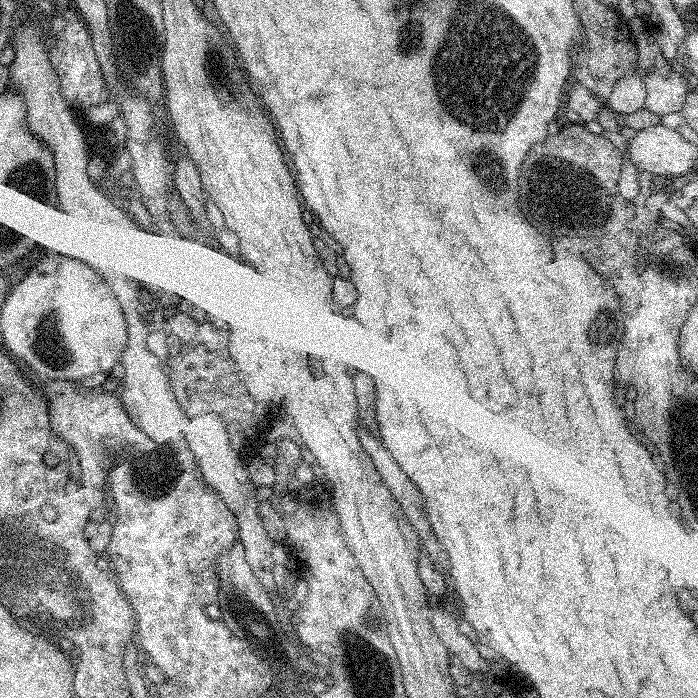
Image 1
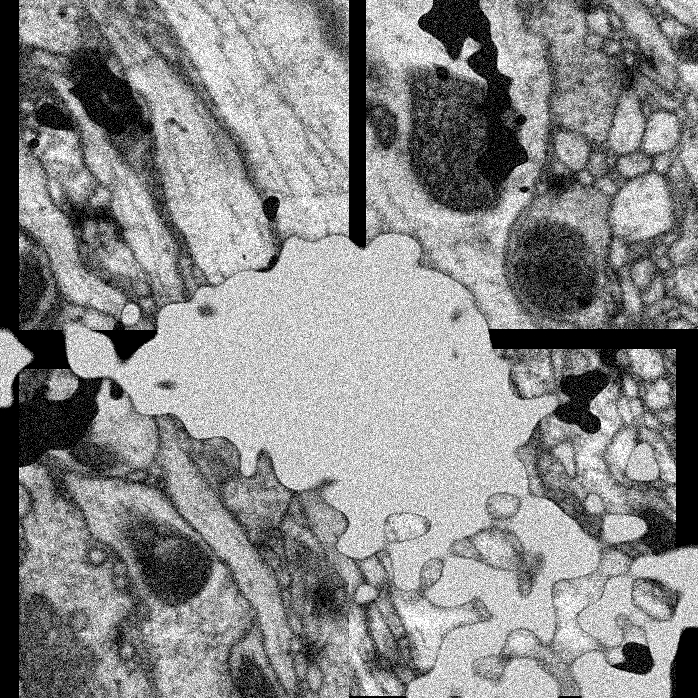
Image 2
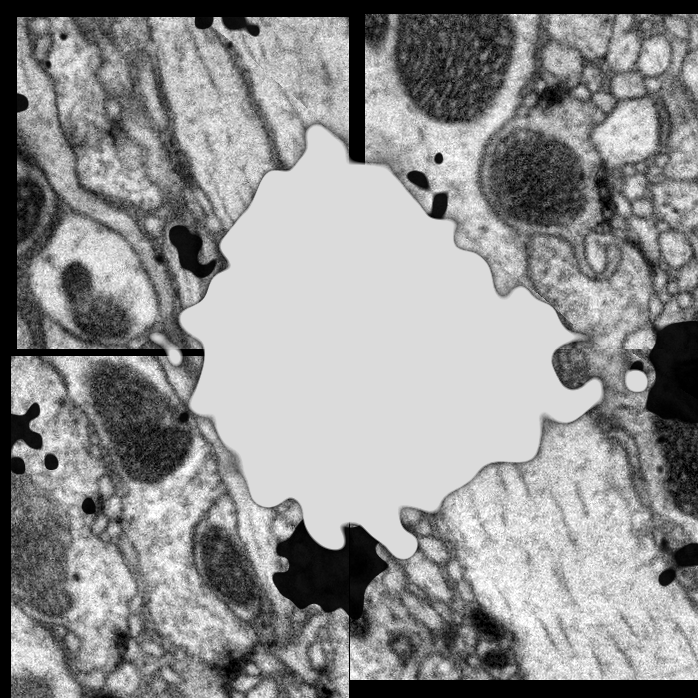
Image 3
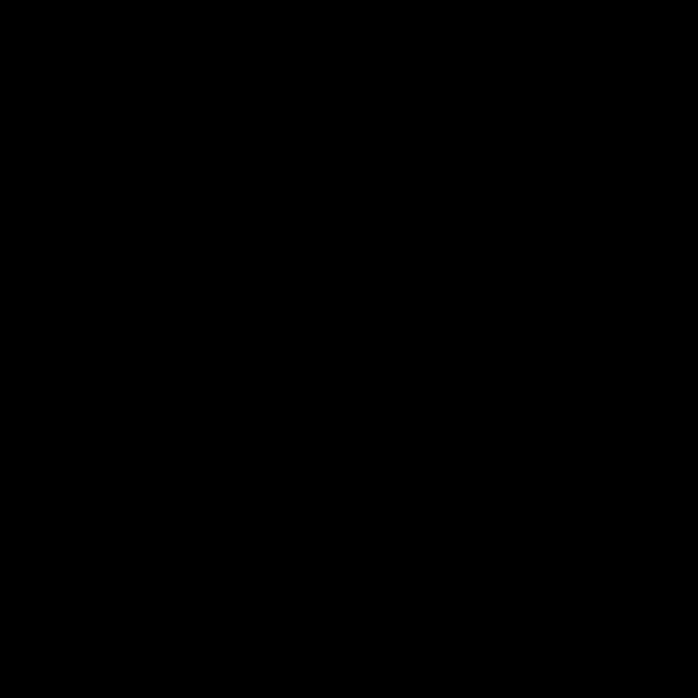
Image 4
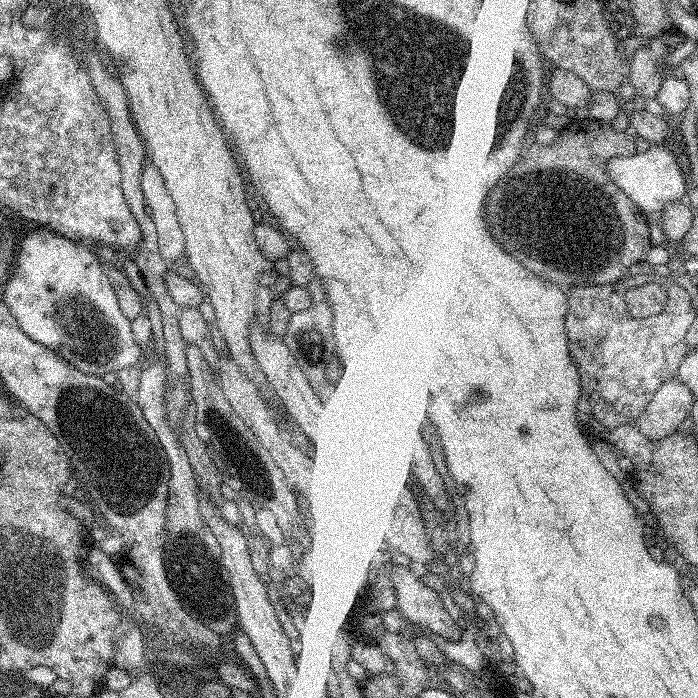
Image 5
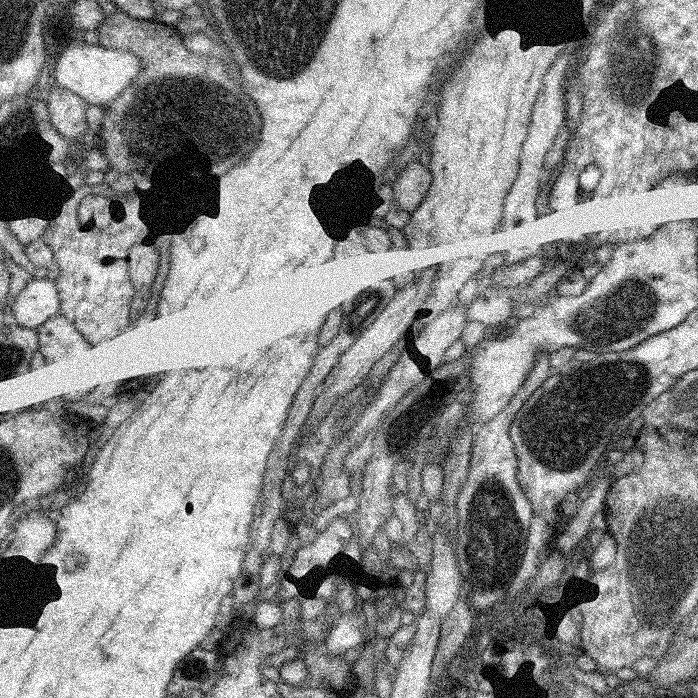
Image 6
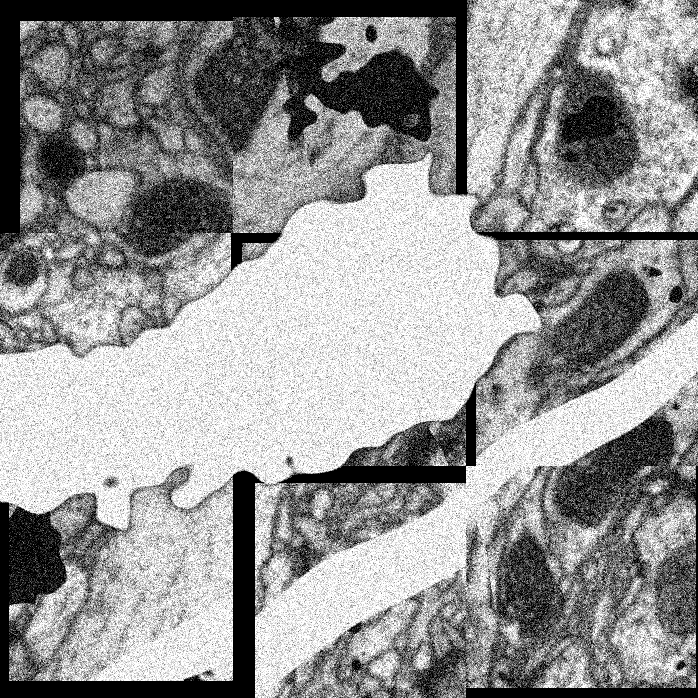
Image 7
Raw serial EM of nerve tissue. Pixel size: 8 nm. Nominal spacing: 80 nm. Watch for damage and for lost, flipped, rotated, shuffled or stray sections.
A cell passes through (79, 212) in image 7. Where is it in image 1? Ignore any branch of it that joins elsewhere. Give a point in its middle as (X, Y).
(659, 151)

